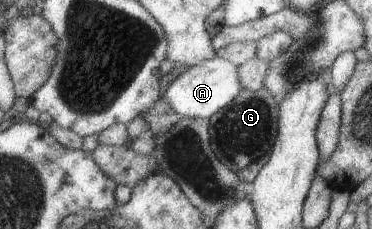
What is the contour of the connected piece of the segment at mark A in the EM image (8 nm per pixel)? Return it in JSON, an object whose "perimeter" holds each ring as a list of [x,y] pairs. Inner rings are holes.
{"perimeter":[[[213,56],[202,64],[186,68],[174,78],[163,93],[168,106],[181,117],[209,118],[216,110],[226,106],[242,90],[238,80],[238,68],[229,60]]]}

